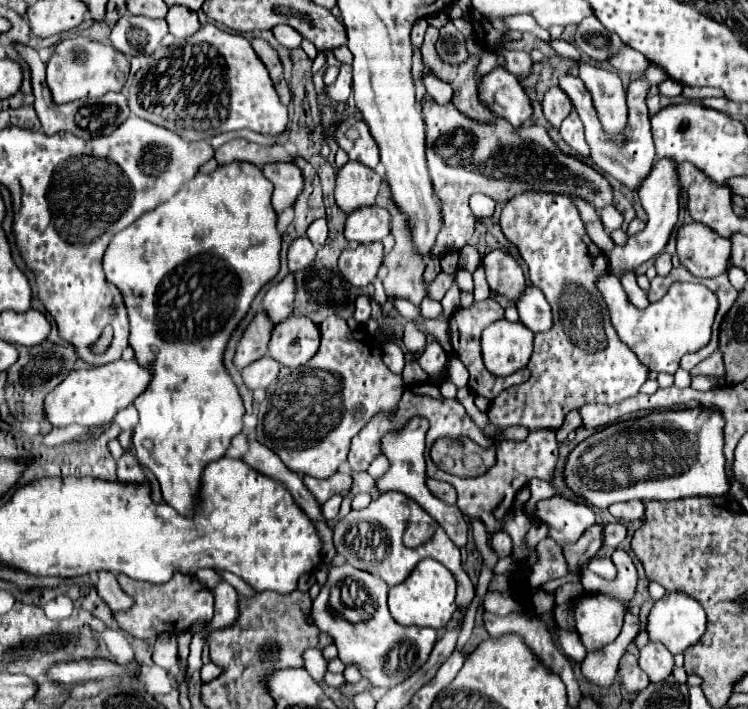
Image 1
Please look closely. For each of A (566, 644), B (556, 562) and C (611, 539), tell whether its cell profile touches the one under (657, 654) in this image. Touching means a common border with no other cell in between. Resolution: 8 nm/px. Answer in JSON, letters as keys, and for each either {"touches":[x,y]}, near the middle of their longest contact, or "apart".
{"A":"apart","B":"apart","C":"apart"}

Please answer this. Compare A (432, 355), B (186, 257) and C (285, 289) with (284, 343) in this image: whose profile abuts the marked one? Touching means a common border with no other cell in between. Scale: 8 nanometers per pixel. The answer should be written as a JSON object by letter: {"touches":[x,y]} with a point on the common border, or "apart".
{"A":"apart","B":"apart","C":{"touches":[284,320]}}

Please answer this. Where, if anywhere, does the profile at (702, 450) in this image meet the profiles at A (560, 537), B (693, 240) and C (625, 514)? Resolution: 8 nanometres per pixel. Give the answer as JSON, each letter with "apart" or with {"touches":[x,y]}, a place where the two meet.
{"A":{"touches":[589,506]},"B":"apart","C":{"touches":[617,502]}}

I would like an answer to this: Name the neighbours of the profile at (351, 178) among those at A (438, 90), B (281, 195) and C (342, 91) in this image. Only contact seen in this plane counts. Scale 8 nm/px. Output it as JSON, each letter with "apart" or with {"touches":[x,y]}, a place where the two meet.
{"A":"apart","B":"apart","C":"apart"}

